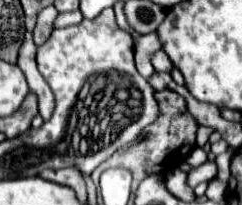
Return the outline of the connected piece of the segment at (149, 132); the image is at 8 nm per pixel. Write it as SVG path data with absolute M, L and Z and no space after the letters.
M156 91L154 93L160 105L160 115L156 119L154 125L150 125L146 129L144 139L126 145L122 149L118 149L110 159L106 159L94 173L92 173L92 181L98 185L98 177L104 169L108 167L126 167L132 171L134 181L140 183L144 177L154 175L154 173L164 173L168 169L176 169L182 161L186 161L186 157L192 153L194 149L194 141L196 141L196 121L190 117L190 113L186 111L186 103L184 99L174 93L174 91Z

